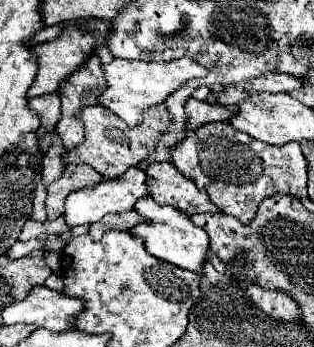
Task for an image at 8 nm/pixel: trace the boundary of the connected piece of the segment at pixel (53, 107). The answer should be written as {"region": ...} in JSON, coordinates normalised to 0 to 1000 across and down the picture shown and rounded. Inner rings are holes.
{"region":[[[185,268],[108,280],[108,285],[96,285],[96,314],[121,320],[121,337],[134,354],[121,372],[121,424],[140,441],[159,424],[178,354],[191,343],[191,280],[185,280]]]}

